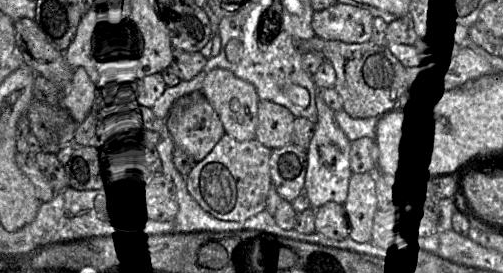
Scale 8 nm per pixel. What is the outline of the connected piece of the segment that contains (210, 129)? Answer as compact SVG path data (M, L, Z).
M198 92L177 99L165 119L165 124L175 148L184 151L195 162L202 160L225 135L225 129L217 113L205 96L199 95Z

